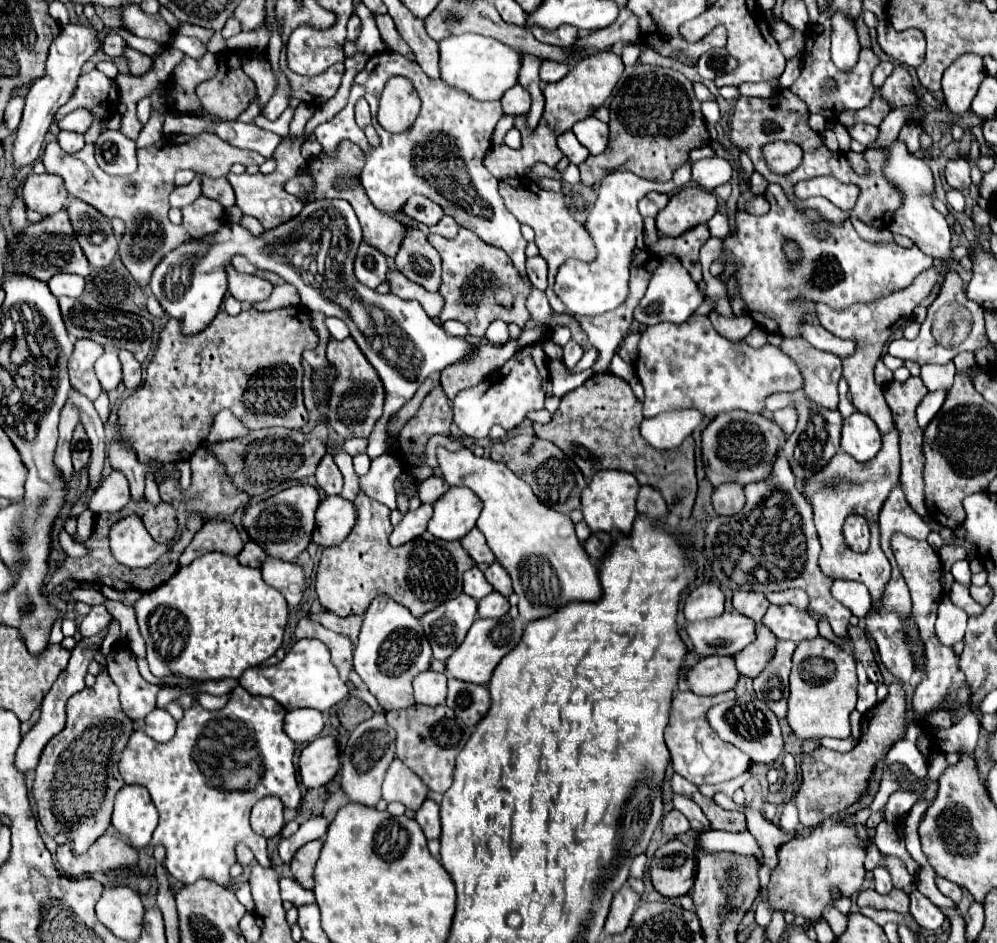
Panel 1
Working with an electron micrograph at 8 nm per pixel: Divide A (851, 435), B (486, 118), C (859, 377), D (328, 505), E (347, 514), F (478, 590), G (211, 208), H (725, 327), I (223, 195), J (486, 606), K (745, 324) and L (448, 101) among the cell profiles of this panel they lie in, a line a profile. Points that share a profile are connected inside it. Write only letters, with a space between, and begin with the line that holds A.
A
B L
C
D E
F
G
H K
I
J

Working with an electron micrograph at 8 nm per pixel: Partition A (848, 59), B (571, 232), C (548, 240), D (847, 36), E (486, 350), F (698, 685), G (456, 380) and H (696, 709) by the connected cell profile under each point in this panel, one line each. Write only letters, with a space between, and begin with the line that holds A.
A D
B C
E G
F
H

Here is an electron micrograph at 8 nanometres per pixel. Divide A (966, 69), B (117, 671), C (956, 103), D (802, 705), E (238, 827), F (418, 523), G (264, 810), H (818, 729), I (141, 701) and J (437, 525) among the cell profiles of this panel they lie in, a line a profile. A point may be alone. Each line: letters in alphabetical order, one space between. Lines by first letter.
A C
B I
D H
E
F
G
J

